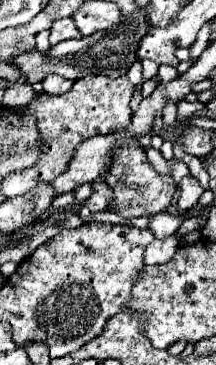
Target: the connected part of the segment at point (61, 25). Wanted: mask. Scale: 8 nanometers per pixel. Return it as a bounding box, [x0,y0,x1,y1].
[51,16,81,46]

